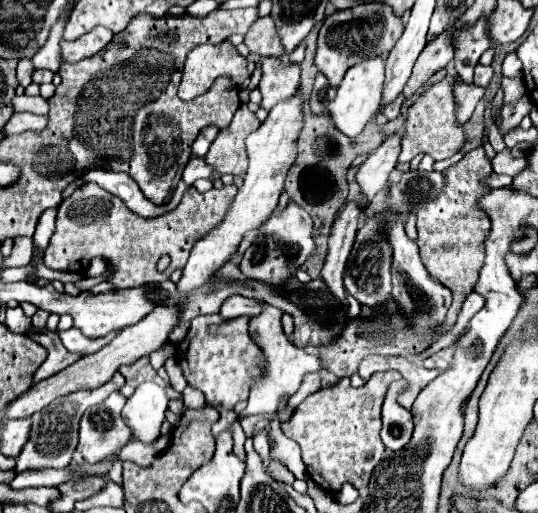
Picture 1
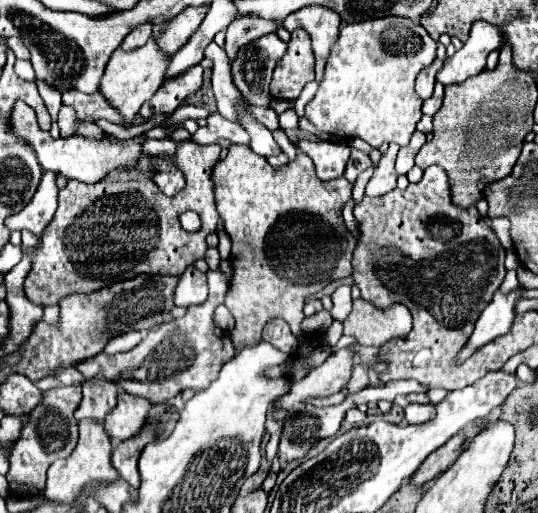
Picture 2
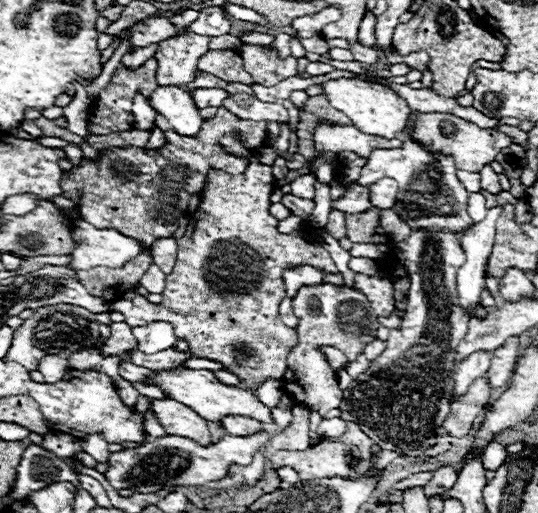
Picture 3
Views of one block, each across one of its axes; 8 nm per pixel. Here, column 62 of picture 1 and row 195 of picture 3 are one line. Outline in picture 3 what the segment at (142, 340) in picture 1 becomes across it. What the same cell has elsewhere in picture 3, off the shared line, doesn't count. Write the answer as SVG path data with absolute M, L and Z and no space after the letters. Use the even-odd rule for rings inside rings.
M382 178L370 184L370 202L376 208L392 208L396 204L396 194L398 194L398 184L392 178Z

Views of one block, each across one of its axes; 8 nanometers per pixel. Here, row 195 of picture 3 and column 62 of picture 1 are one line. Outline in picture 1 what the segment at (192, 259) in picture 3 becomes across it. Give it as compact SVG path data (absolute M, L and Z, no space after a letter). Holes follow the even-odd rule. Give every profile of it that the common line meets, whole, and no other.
M86 182L72 196L64 198L62 204L58 206L56 232L52 234L52 240L45 250L44 263L54 270L84 274L86 268L90 266L90 260L102 256L104 262L110 266L108 282L116 288L132 288L148 282L164 282L170 278L174 270L186 266L194 240L198 240L198 236L202 236L206 228L218 224L234 192L236 184L224 186L220 190L212 188L204 194L200 194L190 186L184 192L180 204L172 212L166 212L156 218L142 218L132 210L128 210L120 198L108 194L106 190L102 190L92 182ZM162 254L168 254L172 258L172 264L164 272L158 272L156 262Z

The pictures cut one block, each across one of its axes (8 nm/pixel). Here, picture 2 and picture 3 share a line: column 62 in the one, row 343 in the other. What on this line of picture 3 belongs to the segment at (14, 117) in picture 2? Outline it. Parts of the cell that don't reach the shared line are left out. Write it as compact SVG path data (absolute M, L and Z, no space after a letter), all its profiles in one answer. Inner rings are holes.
M156 322L144 328L134 328L132 332L138 340L138 350L144 354L156 354L166 348L176 348L176 336L172 324Z

